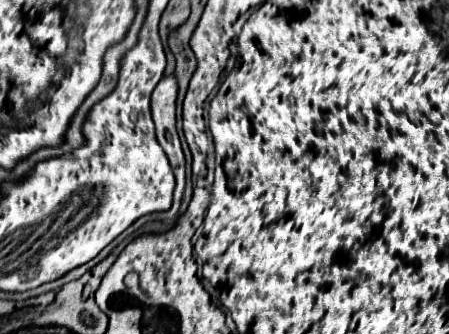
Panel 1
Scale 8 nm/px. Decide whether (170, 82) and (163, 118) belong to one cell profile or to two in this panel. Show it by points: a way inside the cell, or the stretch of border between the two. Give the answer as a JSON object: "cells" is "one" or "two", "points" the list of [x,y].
{"cells":"one","points":[[162,100]]}

